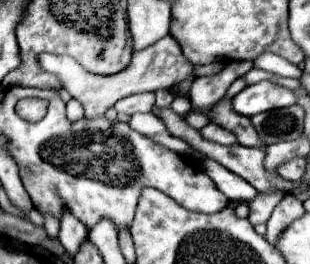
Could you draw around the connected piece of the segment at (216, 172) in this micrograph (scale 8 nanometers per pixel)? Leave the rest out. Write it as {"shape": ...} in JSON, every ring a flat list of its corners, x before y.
{"shape":[[202,160,200,162,200,170,212,178,212,182,216,184,216,188,228,196,228,200,242,200,242,202,250,202,258,190,244,182,244,178,232,174,230,170,226,170,224,166,220,166,214,160]]}

